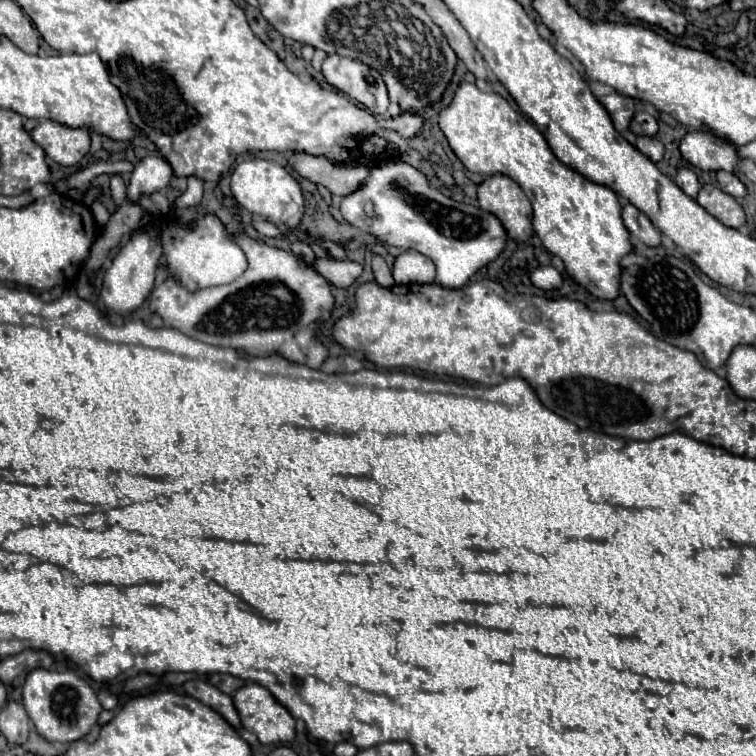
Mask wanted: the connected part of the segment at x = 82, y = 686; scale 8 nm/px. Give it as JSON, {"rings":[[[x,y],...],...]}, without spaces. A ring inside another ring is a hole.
{"rings":[[[69,667],[62,671],[45,668],[31,670],[23,684],[23,706],[45,740],[57,740],[63,744],[87,736],[103,710],[89,682]]]}

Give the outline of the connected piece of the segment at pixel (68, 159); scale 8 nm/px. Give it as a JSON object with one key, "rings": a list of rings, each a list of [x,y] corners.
{"rings":[[[53,120],[39,122],[31,130],[31,138],[45,154],[61,166],[75,166],[89,152],[89,132],[83,128],[67,128]]]}

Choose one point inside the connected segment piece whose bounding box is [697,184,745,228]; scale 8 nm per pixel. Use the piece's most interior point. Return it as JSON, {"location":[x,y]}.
{"location":[722,206]}

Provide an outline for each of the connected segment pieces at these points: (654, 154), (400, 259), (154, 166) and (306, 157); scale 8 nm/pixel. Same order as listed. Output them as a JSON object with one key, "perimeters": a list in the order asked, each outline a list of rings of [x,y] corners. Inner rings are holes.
{"perimeters":[[[[625,132],[625,140],[629,140],[637,150],[641,150],[645,156],[649,156],[653,162],[659,162],[663,158],[663,144],[655,138],[647,138],[647,136],[637,136],[633,132]]],[[[407,250],[395,258],[393,278],[397,284],[431,284],[435,280],[435,268],[431,268],[427,256]]],[[[147,156],[135,166],[127,188],[127,196],[133,202],[137,202],[143,194],[153,194],[157,190],[163,190],[169,184],[171,174],[173,170],[163,158]]],[[[293,152],[287,158],[291,168],[299,176],[315,184],[323,184],[325,188],[339,196],[351,194],[369,174],[369,170],[359,164],[337,164],[325,156],[311,156],[305,152]]]]}

